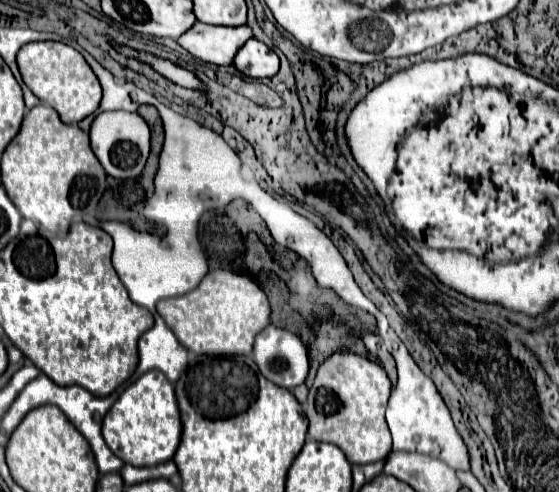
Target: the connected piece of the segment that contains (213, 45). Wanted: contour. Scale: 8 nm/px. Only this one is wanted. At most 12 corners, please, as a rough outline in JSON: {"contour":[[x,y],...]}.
{"contour":[[197,22],[177,42],[195,58],[229,66],[253,38],[249,26]]}

